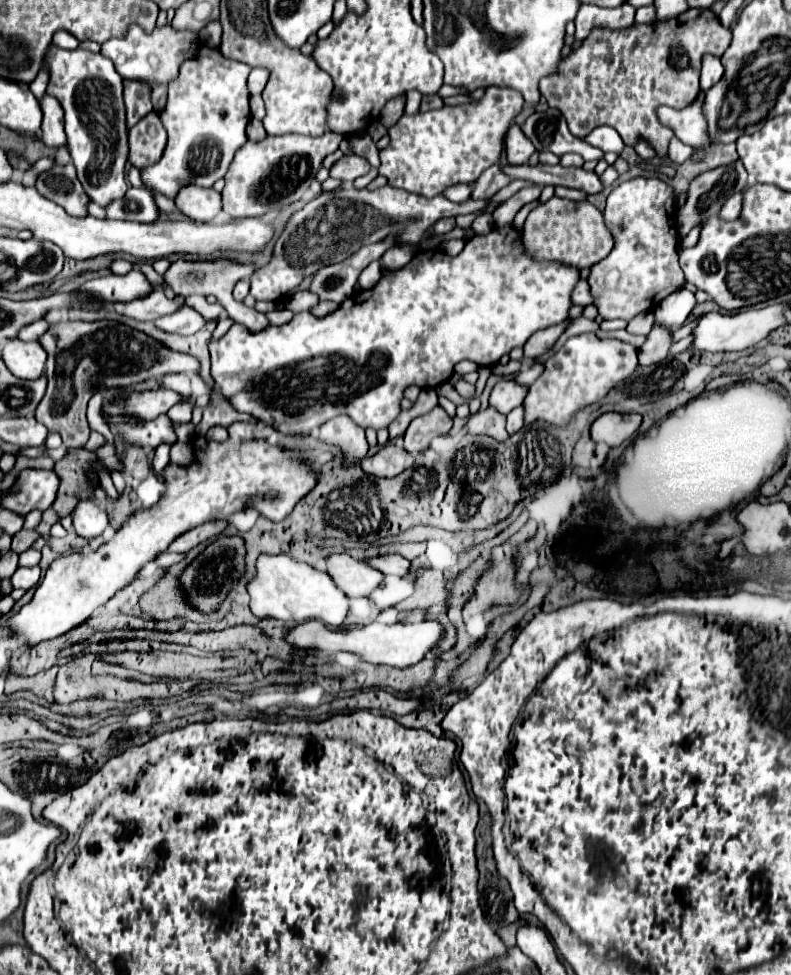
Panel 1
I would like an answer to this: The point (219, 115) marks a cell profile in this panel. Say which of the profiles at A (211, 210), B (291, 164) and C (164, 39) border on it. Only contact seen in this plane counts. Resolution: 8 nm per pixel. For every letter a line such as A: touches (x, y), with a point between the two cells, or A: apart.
A: touches (191, 184)
B: touches (233, 158)
C: touches (183, 62)

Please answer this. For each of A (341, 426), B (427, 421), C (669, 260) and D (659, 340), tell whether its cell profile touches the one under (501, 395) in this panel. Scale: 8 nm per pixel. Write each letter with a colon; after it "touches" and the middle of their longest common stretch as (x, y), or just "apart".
A: apart
B: apart
C: apart
D: apart

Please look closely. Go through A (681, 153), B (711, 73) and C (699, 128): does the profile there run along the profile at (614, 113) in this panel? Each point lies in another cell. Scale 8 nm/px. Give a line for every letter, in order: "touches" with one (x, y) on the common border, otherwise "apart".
A: touches (667, 146)
B: touches (700, 66)
C: touches (671, 107)

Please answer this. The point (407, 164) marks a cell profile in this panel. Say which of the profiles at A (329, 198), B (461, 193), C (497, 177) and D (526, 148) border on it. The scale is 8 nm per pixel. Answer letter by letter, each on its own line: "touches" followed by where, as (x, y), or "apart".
A: touches (413, 193)
B: touches (456, 184)
C: touches (484, 171)
D: touches (505, 134)

